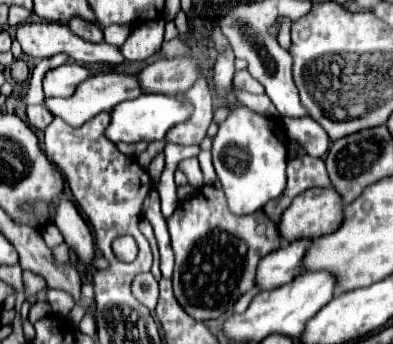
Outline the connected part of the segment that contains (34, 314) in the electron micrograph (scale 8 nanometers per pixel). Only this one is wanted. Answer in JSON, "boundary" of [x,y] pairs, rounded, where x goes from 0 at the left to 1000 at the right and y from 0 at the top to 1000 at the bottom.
{"boundary":[[[92,875],[76,895],[71,927],[87,942],[97,927],[107,927],[117,916],[127,916],[127,887],[107,881],[107,875]]]}

